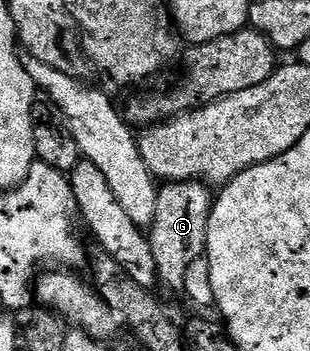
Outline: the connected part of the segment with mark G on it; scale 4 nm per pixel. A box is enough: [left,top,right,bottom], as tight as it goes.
[147,181,214,290]

